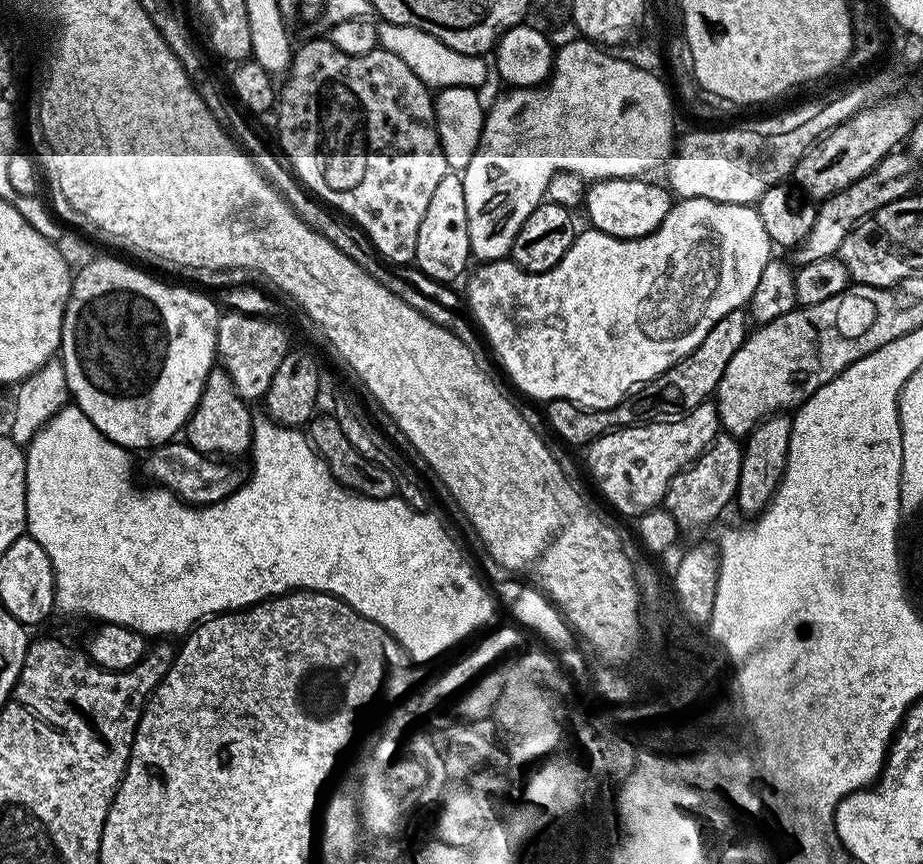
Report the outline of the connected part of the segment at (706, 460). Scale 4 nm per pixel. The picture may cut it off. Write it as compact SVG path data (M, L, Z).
M721 434L711 446L687 468L683 468L668 484L668 493L662 501L663 507L676 520L677 529L696 528L716 520L724 512L724 507L736 499L738 478L742 474L744 449L737 437Z

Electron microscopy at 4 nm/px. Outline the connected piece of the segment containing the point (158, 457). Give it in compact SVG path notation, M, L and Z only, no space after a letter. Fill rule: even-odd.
M186 442L161 444L151 449L145 456L148 457L144 460L144 472L152 479L149 481L179 496L185 504L193 506L216 504L240 489L242 483L242 476L228 465L231 463L221 462L211 455L194 450Z

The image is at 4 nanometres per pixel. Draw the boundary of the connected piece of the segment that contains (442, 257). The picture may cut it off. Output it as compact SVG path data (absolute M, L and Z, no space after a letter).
M450 170L444 175L442 182L438 182L438 187L426 206L422 226L418 226L418 246L414 264L415 267L420 267L430 279L441 280L442 283L448 284L451 280L458 279L460 275L463 277L469 271L468 260L470 261L471 256L464 177L459 171Z

